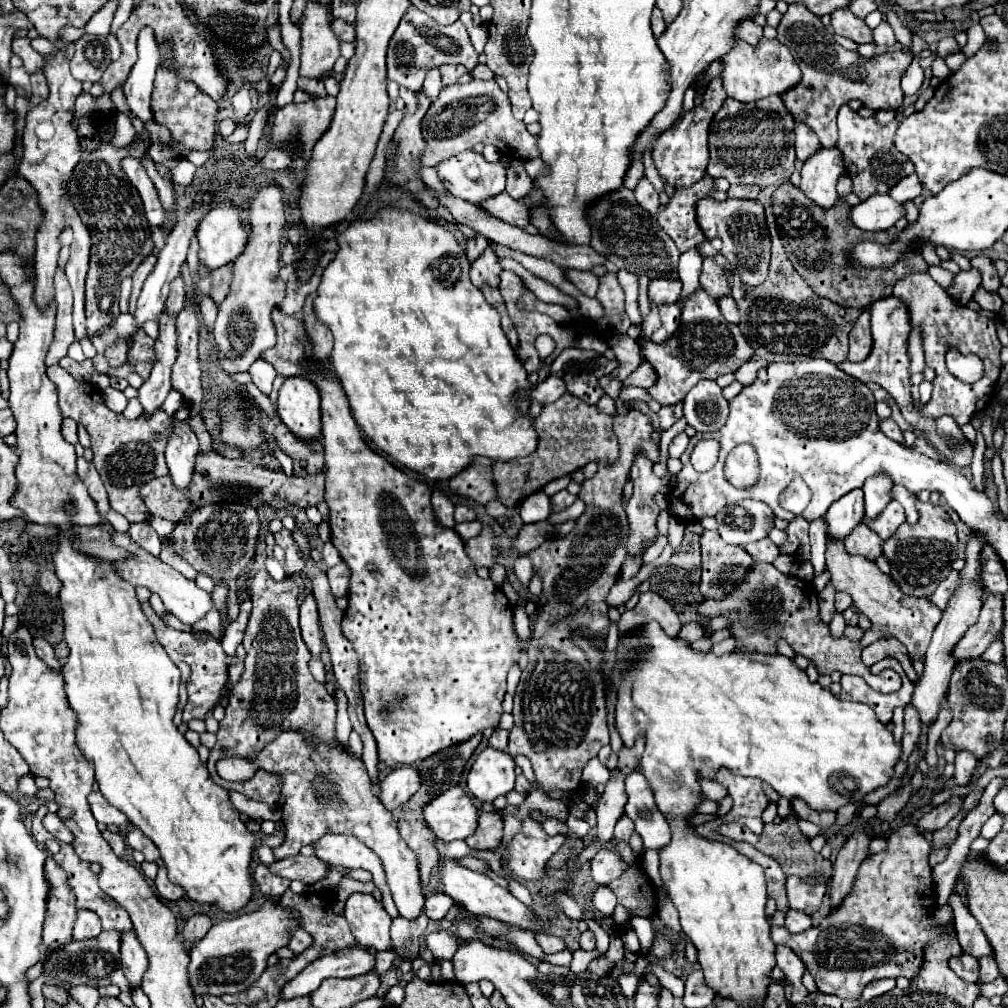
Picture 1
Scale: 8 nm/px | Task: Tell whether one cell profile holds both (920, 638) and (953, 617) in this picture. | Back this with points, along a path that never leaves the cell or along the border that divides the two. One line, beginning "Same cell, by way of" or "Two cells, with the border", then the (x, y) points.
Two cells, with the border (919, 678), (920, 676), (922, 676), (922, 672), (924, 672), (925, 651), (927, 651), (935, 627), (938, 625), (939, 619), (941, 619), (941, 611)

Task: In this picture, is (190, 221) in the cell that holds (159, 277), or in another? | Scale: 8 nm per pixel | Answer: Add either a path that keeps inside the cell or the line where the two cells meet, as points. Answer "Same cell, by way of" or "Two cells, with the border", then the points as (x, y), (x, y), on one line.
Same cell, by way of (172, 248)

